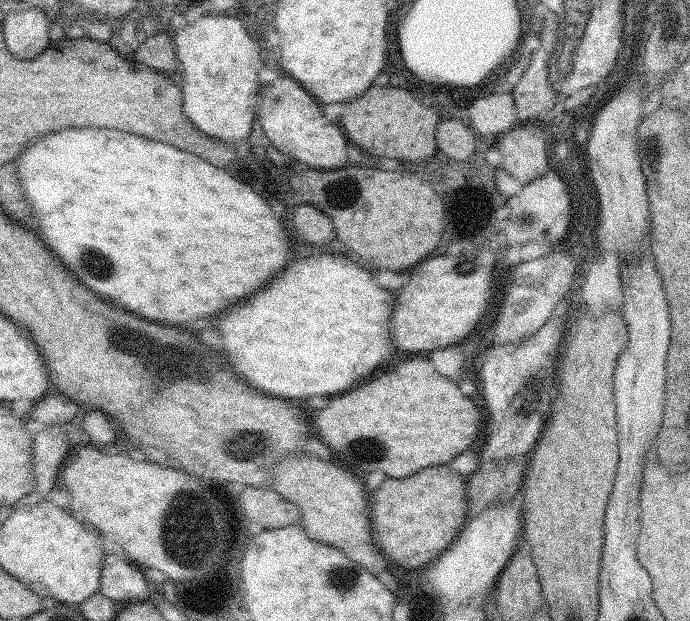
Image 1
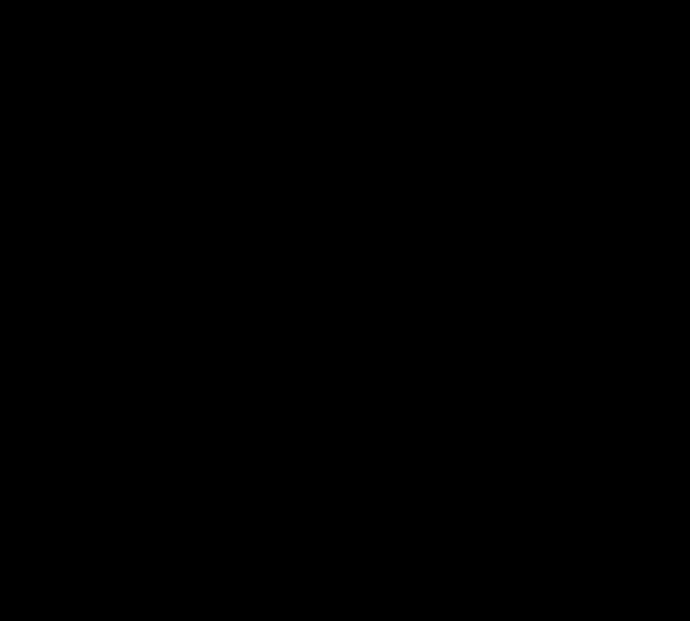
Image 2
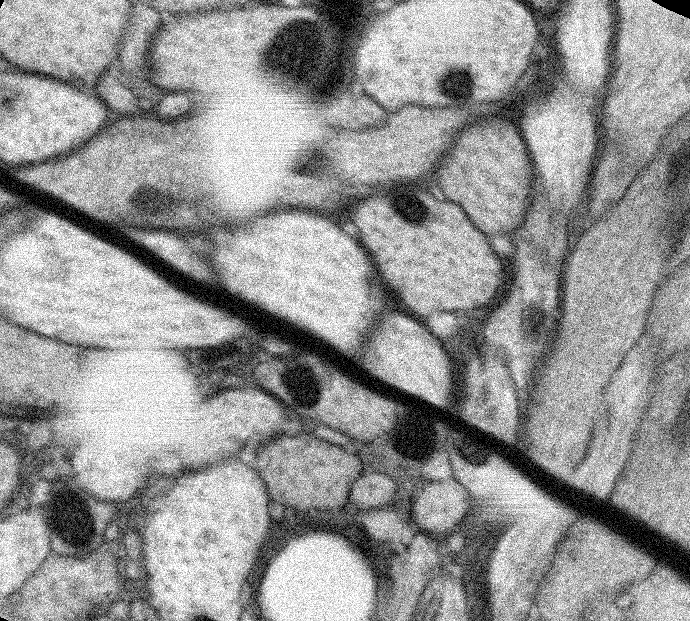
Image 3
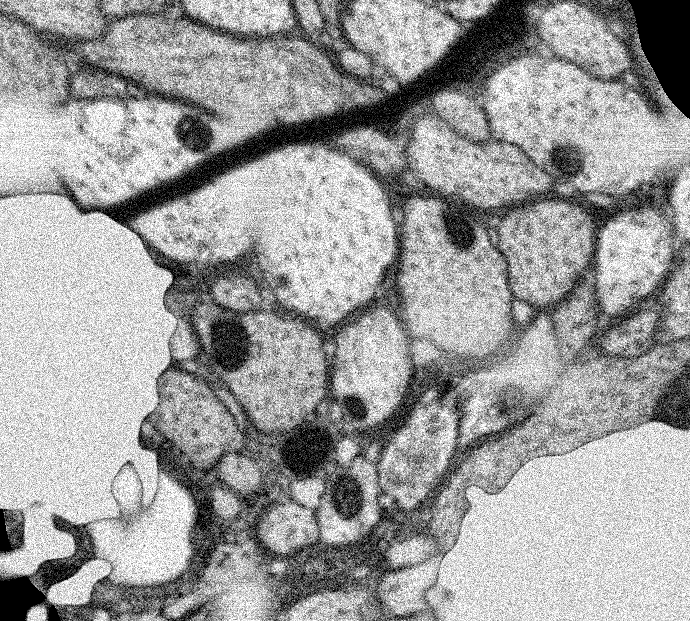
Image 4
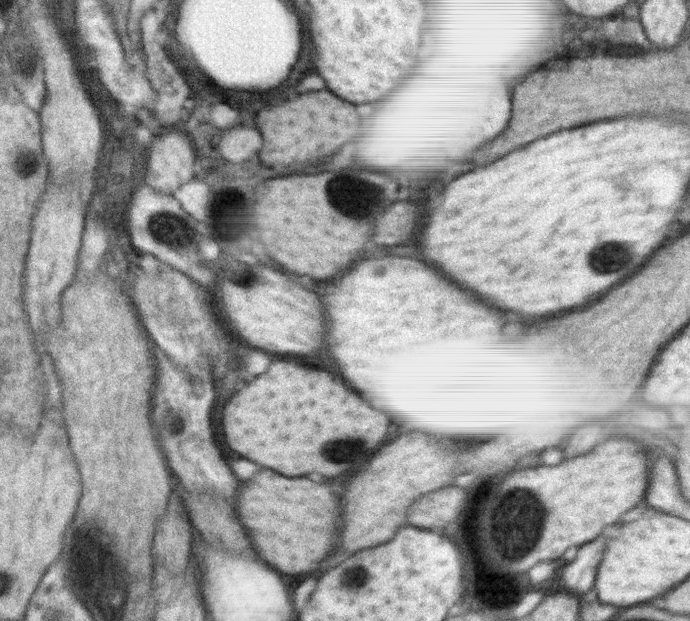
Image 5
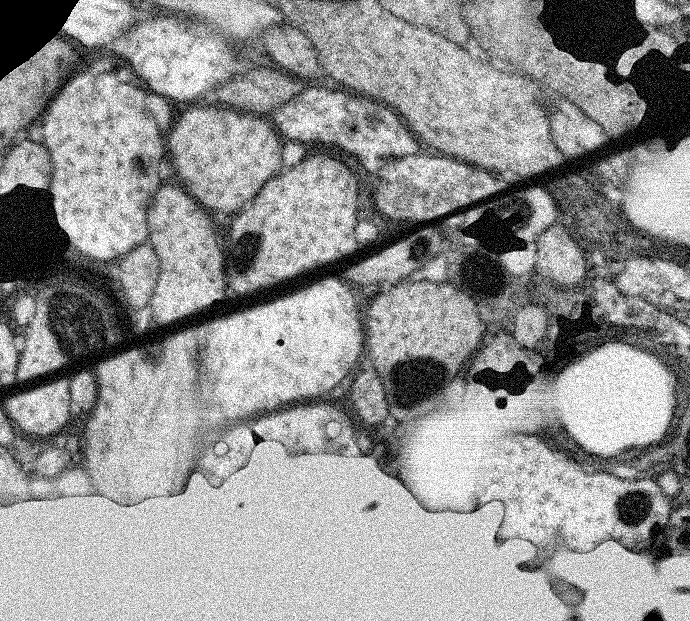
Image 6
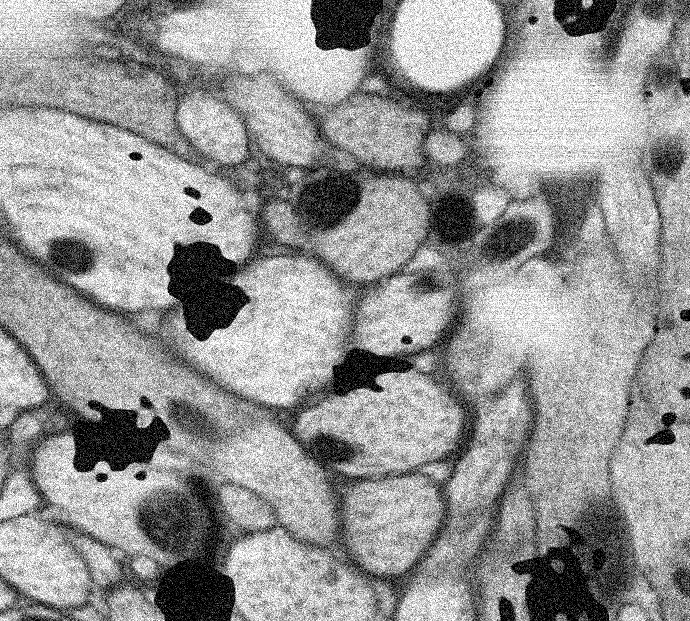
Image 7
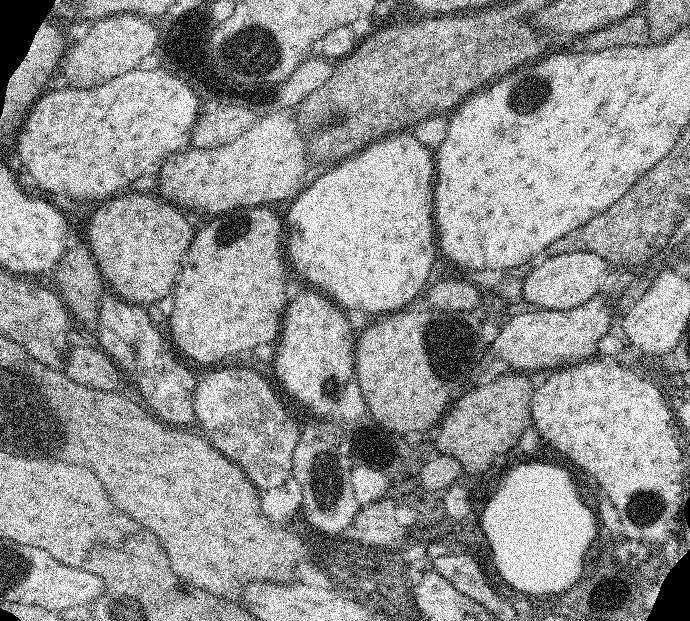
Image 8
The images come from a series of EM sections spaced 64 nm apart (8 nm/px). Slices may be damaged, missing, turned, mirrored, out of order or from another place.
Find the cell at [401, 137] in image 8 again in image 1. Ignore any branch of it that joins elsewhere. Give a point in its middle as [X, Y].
[326, 325]

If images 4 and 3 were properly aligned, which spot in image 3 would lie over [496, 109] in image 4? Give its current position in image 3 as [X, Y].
[373, 84]

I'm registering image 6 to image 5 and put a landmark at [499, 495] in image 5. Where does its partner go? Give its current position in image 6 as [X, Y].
[111, 328]

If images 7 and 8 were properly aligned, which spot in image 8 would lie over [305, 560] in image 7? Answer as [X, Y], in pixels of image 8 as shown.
[146, 155]

